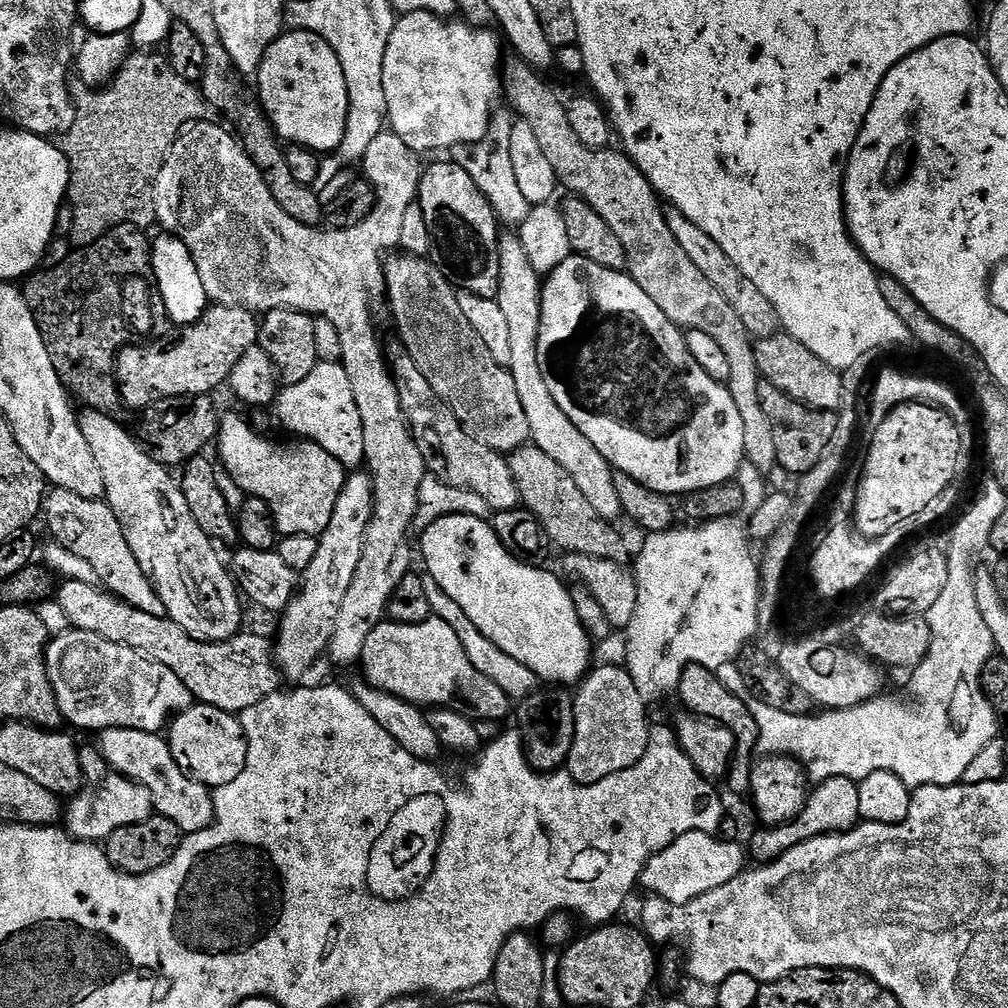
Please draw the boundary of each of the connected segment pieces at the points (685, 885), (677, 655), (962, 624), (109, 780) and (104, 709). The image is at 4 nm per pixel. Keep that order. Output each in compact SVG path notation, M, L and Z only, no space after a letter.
M687 832L682 834L673 844L650 857L644 871L640 874L639 883L642 888L644 884L645 893L660 896L671 904L685 904L710 890L718 890L718 886L726 886L726 882L730 882L735 876L745 871L744 856L746 860L745 849L739 843L720 842L719 838L711 832Z
M743 519L711 520L708 524L673 527L670 532L653 532L645 535L640 553L635 553L634 575L638 590L638 606L626 630L628 661L626 667L638 694L645 702L660 700L680 687L682 670L697 664L721 670L735 661L745 648L753 643L752 635L758 632L758 602L760 601L760 565L752 557L753 545Z
M952 582L946 592L941 593L940 602L934 612L928 612L926 619L931 628L930 650L926 658L911 673L912 692L916 700L907 704L904 700L884 700L877 698L867 700L853 708L837 708L820 710L811 716L790 714L782 710L774 710L774 706L766 706L757 696L744 696L746 706L752 715L752 724L757 728L756 736L760 739L761 753L764 756L790 756L804 769L807 779L819 782L826 778L850 778L854 781L865 780L870 774L878 774L878 770L886 770L890 774L898 774L902 782L913 790L933 784L946 786L963 781L966 769L992 740L997 739L996 723L998 717L992 703L984 695L980 683L985 664L995 653L990 631L983 621L973 596L968 596L968 588L962 592L956 590L956 584L964 586L964 582Z
M95 747L79 749L81 770L87 787L96 791L92 800L92 808L84 794L77 794L67 801L62 812L62 828L73 840L89 842L107 841L114 830L122 830L122 826L134 826L138 822L146 822L154 815L152 799L146 789L134 783L128 776L120 776L109 769L103 756Z
M67 630L53 635L46 649L46 665L61 717L76 728L133 728L159 733L173 714L194 703L190 690L172 670L98 634Z

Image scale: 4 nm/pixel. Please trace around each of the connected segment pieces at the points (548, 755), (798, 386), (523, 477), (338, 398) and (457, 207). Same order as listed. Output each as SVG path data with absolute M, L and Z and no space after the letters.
M544 686L519 701L514 712L515 727L520 733L520 741L524 743L528 765L535 772L559 772L567 765L570 746L574 746L573 699L573 693L567 687Z
M787 334L767 336L765 340L756 340L758 370L766 382L778 386L782 394L790 394L798 402L811 408L822 408L826 412L836 412L842 406L842 375L837 369L826 366L818 354L810 354L802 342Z
M527 442L507 453L506 459L520 496L519 503L539 518L542 530L553 545L556 543L561 548L561 553L576 552L580 556L602 558L615 564L629 563L630 552L628 556L628 548L616 529L617 525L600 517L598 510L590 506L586 494L578 490L574 478L570 478L570 474L566 474L566 470L562 470L562 466L558 466L550 454Z
M319 361L302 382L298 382L294 386L283 387L277 393L274 411L276 411L279 422L286 429L296 433L294 435L301 439L312 440L322 446L327 453L338 458L344 464L345 469L354 470L363 465L365 461L365 439L362 438L362 418L346 370L339 361Z
M453 162L445 163L427 165L420 178L418 203L426 230L430 230L431 259L453 288L494 300L500 281L501 225L491 202L466 170Z

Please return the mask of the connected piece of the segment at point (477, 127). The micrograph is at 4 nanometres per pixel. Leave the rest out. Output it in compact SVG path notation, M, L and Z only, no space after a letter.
M405 12L395 21L386 42L382 85L388 107L387 123L417 154L444 152L459 144L479 145L489 135L494 119L492 107L502 96L501 39L488 32L487 27L473 26L460 18L452 19L429 12Z

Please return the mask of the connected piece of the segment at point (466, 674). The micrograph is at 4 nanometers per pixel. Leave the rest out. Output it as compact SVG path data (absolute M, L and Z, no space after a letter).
M433 616L428 617L420 623L399 623L397 620L385 619L378 626L374 626L374 630L370 630L369 636L366 637L366 646L362 649L358 668L359 671L364 671L364 673L362 673L363 679L367 681L367 684L370 685L370 687L384 691L386 694L394 695L419 708L445 707L453 705L454 703L459 704L458 702L461 701L476 711L478 717L488 718L490 720L502 720L507 715L509 717L512 712L512 701L509 699L508 695L506 695L505 691L499 689L498 686L495 686L494 682L490 682L485 675L479 674L478 670L474 669L473 663L466 657L462 642L459 641L458 634L454 632L454 628L450 626L448 622L443 622L442 619Z

